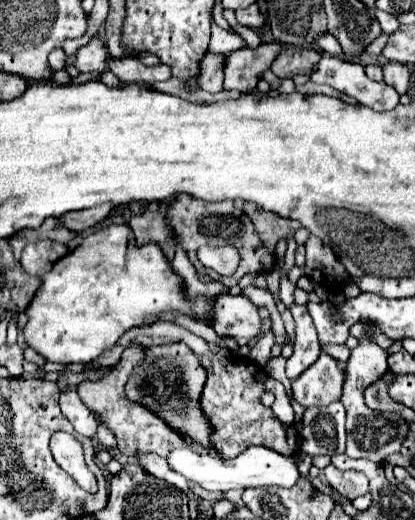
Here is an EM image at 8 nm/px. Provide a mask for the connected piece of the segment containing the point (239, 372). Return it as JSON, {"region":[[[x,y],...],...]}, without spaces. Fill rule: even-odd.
{"region":[[[208,342],[210,352],[214,358],[200,358],[200,364],[206,368],[208,378],[200,394],[200,408],[204,416],[208,418],[212,426],[210,434],[210,444],[212,448],[224,458],[236,458],[242,454],[246,448],[260,444],[268,446],[276,452],[286,452],[292,454],[298,446],[296,436],[288,436],[286,428],[282,422],[274,416],[272,408],[262,404],[262,394],[266,392],[266,372],[262,366],[250,362],[250,360],[240,360],[240,358],[218,358],[218,346],[214,342]]]}

